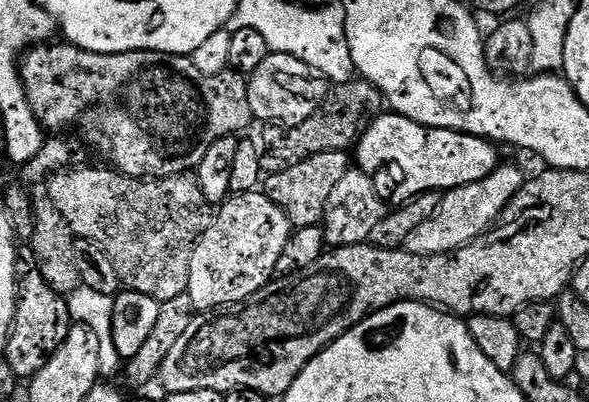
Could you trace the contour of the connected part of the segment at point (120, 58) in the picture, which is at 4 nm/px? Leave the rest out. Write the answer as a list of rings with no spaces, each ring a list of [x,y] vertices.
[[[59,40],[28,49],[21,58],[21,77],[29,104],[35,114],[41,115],[48,131],[63,132],[66,126],[80,126],[84,136],[91,138],[97,149],[103,150],[106,146],[111,149],[107,162],[129,177],[163,179],[194,171],[211,144],[222,137],[242,135],[242,130],[253,122],[247,78],[242,73],[203,74],[190,56],[181,54],[162,54],[152,50],[94,54]]]

